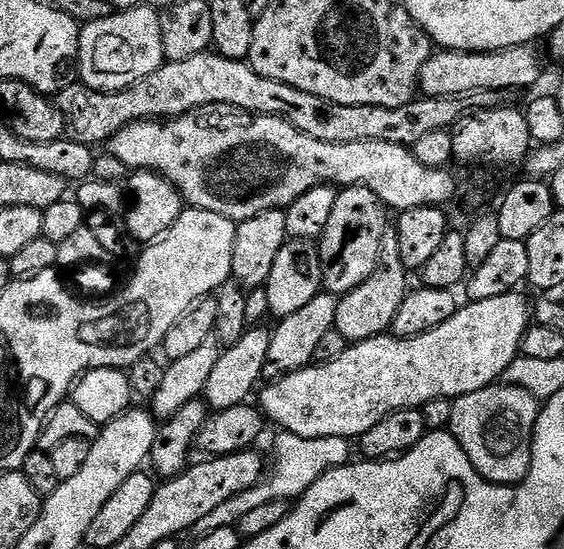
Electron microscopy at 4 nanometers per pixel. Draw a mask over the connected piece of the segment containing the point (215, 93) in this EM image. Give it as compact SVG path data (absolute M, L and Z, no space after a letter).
M212 50L198 54L194 58L167 61L158 70L154 70L154 74L150 74L146 78L134 82L128 88L123 88L117 92L99 92L86 83L75 83L65 83L64 89L55 93L54 103L60 107L64 115L64 136L74 142L89 146L107 145L112 136L118 134L118 130L122 130L139 120L160 120L161 118L181 116L190 110L210 106L211 104L229 104L247 112L254 112L258 116L277 116L283 120L288 120L298 130L310 134L310 138L318 138L322 142L330 142L331 144L385 140L386 142L410 146L414 142L418 142L418 138L430 134L430 130L451 129L457 122L465 119L466 114L471 114L477 110L503 108L517 103L517 93L515 91L478 90L477 92L458 94L457 96L421 95L419 98L410 101L406 106L398 106L397 108L342 106L330 102L326 98L306 94L306 90L298 90L286 82L262 78L245 61L231 60Z

